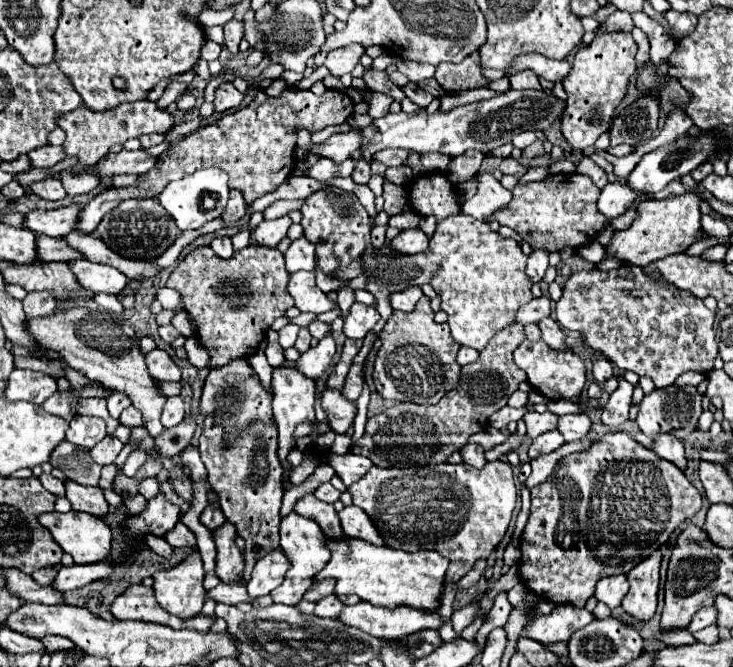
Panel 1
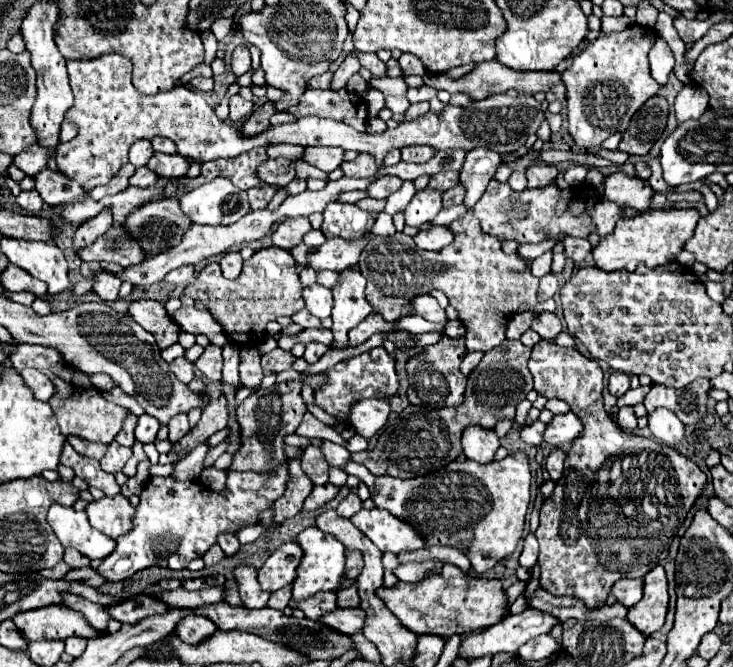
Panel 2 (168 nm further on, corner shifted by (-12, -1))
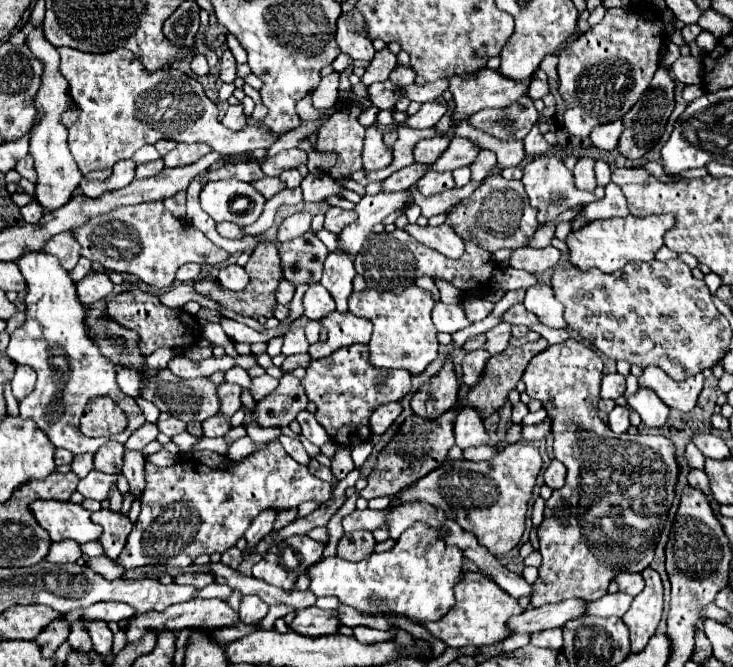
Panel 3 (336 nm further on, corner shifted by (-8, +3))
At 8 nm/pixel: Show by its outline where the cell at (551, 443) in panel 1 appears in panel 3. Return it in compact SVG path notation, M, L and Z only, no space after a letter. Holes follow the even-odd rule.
M552 460L550 466L548 466L546 472L544 472L544 482L546 482L552 490L556 490L556 488L560 488L560 486L564 484L564 476L566 476L564 464L558 462L558 460Z

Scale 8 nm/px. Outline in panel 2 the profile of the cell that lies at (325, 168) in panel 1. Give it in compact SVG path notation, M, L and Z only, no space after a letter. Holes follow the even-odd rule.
M360 152L352 162L342 162L344 176L354 176L354 178L372 178L378 170L376 160L368 156L368 152Z

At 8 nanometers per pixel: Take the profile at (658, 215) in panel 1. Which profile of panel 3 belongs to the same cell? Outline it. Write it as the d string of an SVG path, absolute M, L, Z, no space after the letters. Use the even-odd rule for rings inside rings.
M674 214L594 220L566 238L566 244L570 248L570 262L576 264L580 270L600 268L602 272L610 274L624 268L632 260L652 260L654 254L664 246L664 234L674 228L674 224Z

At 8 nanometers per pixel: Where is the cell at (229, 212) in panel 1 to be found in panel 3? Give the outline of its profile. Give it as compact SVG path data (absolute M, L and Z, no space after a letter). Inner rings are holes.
M262 178L262 180L252 182L252 186L254 186L266 200L270 200L274 194L278 194L280 190L284 190L284 184L280 182L280 178Z

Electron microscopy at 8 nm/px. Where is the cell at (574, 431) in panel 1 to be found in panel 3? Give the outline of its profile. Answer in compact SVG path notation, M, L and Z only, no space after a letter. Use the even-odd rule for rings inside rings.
M546 418L546 420L544 420L544 422L540 422L540 424L524 426L522 436L524 436L526 440L536 442L536 440L544 440L544 438L546 438L550 432L552 432L552 420L550 420L550 418Z

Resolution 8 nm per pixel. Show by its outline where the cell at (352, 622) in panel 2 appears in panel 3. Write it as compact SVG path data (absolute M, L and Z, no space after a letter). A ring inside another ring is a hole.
M312 606L296 612L296 618L288 626L302 636L326 636L338 632L340 618L336 610L320 610L318 606Z

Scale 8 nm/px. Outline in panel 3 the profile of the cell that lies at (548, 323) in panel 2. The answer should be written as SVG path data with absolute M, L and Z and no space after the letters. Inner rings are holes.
M514 304L514 306L504 314L504 322L534 326L534 324L540 324L540 318L536 318L532 312L528 312L528 310L524 308L524 304Z

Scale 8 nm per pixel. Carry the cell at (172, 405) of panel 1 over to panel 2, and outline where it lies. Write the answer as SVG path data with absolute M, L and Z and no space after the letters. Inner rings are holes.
M176 414L176 416L168 422L168 428L170 428L168 438L170 438L172 442L178 442L178 440L180 440L182 436L186 436L188 430L190 430L190 426L188 426L188 416L186 416L186 414Z

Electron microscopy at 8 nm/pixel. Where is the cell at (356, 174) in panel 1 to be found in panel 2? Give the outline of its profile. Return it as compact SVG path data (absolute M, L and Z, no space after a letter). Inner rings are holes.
M382 176L382 178L378 178L376 182L372 182L366 192L368 192L368 196L380 200L380 198L388 198L388 196L390 196L392 192L396 192L400 186L402 186L402 180L400 180L400 178L396 178L396 176Z

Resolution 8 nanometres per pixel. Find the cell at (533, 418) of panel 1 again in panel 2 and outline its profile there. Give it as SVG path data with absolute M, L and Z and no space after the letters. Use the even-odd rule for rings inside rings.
M536 420L534 424L520 428L520 440L526 442L526 444L530 444L530 446L540 446L544 430L546 430L546 424L542 424L540 420Z

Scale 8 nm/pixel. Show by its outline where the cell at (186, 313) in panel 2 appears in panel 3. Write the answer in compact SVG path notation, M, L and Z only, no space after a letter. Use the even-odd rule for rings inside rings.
M268 374L256 376L256 378L252 378L250 382L252 382L250 394L252 394L256 400L260 400L260 396L266 396L266 392L272 392L272 390L276 388L276 384L278 384L278 380L272 378L272 376L268 376Z

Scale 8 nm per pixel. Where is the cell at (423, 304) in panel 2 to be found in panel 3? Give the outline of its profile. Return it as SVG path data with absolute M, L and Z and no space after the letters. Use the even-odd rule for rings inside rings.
M436 302L436 306L432 308L432 322L438 332L448 334L454 334L456 330L466 328L470 324L460 304L444 304L444 302Z

